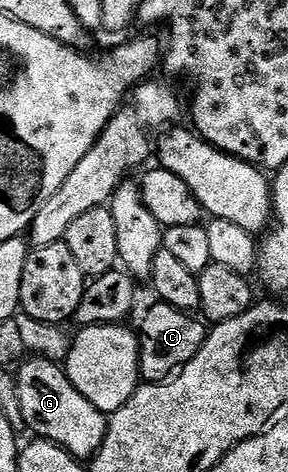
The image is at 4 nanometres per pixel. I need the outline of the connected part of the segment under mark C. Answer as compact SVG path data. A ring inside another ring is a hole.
M155 302L137 327L140 377L149 384L162 384L172 379L193 359L197 350L201 350L208 331L208 325L198 315L182 312L167 303Z

